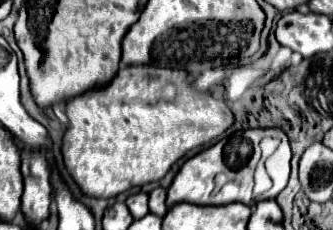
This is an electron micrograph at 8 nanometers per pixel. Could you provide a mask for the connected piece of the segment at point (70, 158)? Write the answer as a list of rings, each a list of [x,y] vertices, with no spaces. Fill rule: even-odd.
[[[133,64],[133,66],[127,66],[127,68],[119,70],[119,72],[115,74],[115,78],[113,78],[107,86],[87,90],[87,92],[83,92],[83,94],[79,94],[79,96],[67,100],[65,112],[67,112],[67,118],[69,118],[69,128],[67,128],[67,132],[63,134],[61,154],[63,154],[63,164],[65,164],[67,172],[71,174],[71,178],[75,180],[75,184],[79,186],[79,190],[81,190],[83,194],[93,196],[93,198],[115,198],[117,194],[121,194],[121,192],[125,192],[125,190],[129,190],[129,188],[133,188],[133,186],[143,186],[143,184],[147,184],[147,182],[157,182],[157,180],[161,180],[161,178],[167,174],[167,170],[169,170],[179,158],[183,158],[189,150],[193,150],[193,148],[197,148],[197,146],[203,146],[203,144],[215,140],[219,134],[223,134],[223,132],[231,126],[231,110],[229,110],[229,106],[223,104],[223,100],[213,98],[209,92],[197,92],[197,90],[193,90],[191,84],[185,80],[185,76],[187,76],[187,74],[185,74],[185,72],[179,72],[179,70],[151,68],[151,66],[135,66],[135,64]],[[167,84],[171,84],[171,86],[175,88],[175,96],[173,96],[173,98],[165,98],[165,96],[163,96],[163,90],[165,90]]]

